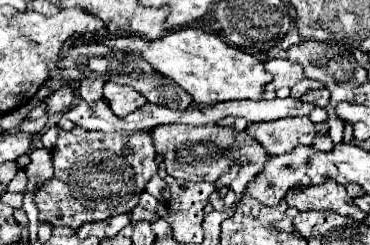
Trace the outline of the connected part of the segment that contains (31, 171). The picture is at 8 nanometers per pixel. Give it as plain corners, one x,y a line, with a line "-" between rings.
35,148
29,152
29,166
25,168
25,174
29,178
29,184
27,184
27,190
35,192
43,180
49,180
51,178
51,152
47,148

